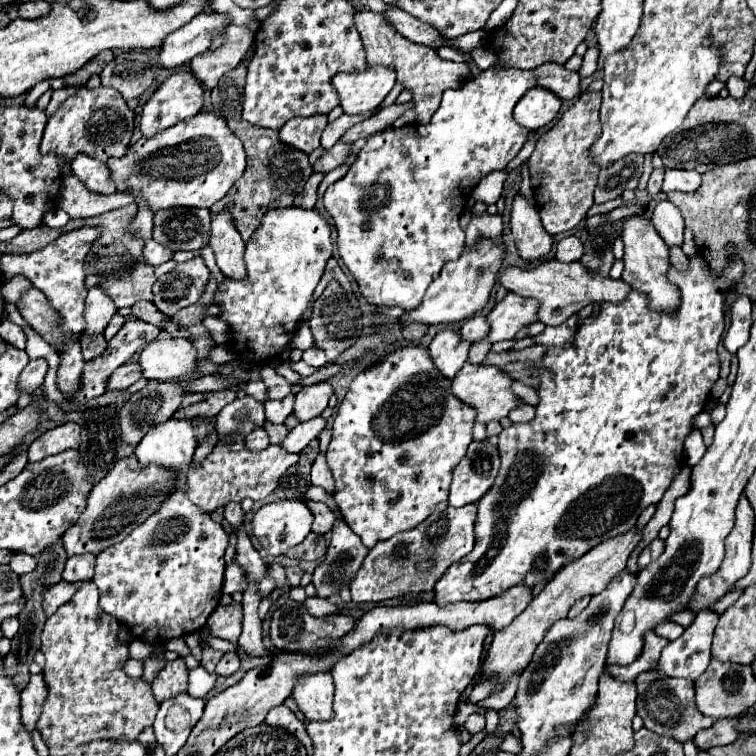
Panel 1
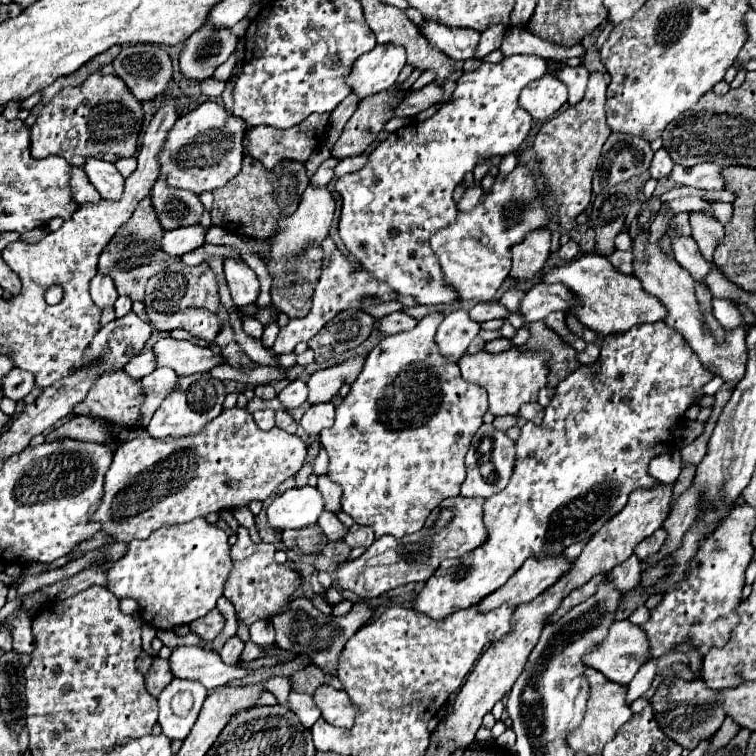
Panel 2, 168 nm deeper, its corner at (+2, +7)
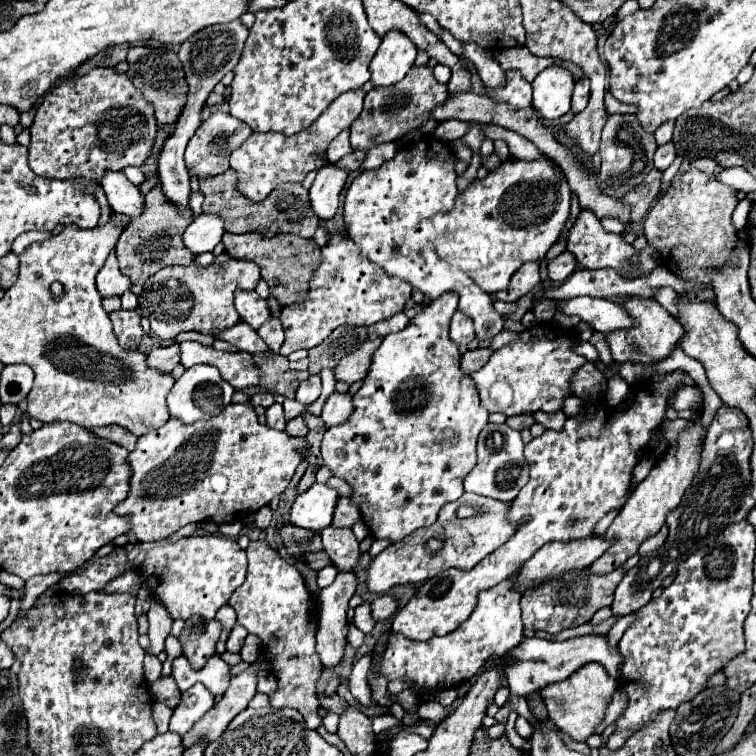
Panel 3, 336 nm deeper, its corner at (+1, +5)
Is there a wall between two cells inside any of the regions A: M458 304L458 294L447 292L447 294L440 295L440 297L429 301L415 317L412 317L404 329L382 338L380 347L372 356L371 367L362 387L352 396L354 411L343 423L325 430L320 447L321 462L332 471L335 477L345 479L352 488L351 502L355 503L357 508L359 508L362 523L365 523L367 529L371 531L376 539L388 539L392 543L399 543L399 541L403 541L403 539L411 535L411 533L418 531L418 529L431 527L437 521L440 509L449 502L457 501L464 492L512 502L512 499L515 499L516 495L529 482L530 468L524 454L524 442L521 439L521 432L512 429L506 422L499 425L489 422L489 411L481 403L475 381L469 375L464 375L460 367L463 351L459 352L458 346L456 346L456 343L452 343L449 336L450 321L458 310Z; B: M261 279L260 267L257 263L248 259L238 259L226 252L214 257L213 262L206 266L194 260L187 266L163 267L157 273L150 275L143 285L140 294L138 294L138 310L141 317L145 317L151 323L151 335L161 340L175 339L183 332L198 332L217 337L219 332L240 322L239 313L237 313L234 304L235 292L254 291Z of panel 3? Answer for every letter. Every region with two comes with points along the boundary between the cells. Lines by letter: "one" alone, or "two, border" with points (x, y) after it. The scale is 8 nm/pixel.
A: two, border (490, 422), (478, 435), (475, 447), (477, 459), (474, 467), (464, 477), (464, 491)
B: one

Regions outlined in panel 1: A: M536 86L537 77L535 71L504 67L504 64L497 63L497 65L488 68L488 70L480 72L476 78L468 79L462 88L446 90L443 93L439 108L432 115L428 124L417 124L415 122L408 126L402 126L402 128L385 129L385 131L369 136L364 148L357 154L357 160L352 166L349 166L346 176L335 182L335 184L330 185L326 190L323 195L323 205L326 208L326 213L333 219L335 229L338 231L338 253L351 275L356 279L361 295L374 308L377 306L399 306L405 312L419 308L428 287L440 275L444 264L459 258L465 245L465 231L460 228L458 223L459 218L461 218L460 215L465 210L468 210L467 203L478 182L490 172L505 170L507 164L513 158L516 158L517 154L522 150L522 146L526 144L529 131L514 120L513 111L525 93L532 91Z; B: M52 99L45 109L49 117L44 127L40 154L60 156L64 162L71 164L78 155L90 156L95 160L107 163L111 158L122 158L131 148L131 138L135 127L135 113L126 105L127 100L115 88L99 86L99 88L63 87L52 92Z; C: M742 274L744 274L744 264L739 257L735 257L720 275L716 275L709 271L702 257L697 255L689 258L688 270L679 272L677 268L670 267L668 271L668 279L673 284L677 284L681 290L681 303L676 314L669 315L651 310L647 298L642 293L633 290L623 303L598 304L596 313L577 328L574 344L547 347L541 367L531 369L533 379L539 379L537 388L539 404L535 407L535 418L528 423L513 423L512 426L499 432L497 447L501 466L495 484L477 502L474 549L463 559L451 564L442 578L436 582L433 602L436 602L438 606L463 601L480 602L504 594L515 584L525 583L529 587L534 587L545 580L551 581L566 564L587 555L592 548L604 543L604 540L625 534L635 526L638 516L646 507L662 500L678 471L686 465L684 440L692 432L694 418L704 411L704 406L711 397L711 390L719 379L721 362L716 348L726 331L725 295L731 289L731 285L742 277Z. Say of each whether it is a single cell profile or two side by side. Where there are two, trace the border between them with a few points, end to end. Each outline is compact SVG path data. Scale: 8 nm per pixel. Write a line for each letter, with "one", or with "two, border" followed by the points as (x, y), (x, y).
A: one
B: two, border (79, 87), (63, 101), (48, 116)
C: one

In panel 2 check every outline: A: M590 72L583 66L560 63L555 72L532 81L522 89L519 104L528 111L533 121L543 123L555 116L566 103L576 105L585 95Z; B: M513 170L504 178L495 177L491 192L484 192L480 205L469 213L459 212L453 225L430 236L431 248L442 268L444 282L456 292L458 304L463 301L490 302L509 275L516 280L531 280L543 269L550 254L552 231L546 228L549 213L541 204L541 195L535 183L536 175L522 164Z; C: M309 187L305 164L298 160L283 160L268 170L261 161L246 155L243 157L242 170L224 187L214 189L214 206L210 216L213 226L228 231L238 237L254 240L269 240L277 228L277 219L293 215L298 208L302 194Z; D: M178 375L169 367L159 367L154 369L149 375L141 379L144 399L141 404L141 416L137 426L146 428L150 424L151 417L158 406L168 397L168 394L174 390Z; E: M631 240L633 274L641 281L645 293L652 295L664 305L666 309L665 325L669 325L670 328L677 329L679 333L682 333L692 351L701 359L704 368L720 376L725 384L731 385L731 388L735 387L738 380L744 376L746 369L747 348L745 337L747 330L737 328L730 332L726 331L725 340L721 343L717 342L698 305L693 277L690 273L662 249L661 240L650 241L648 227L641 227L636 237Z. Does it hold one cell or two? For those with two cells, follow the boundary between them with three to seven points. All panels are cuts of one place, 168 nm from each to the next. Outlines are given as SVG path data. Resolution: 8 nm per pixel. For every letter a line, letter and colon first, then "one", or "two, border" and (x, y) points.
A: two, border (553, 72), (566, 87), (567, 100)
B: two, border (545, 226), (532, 229), (510, 250), (509, 274)
C: one
D: one
E: one

